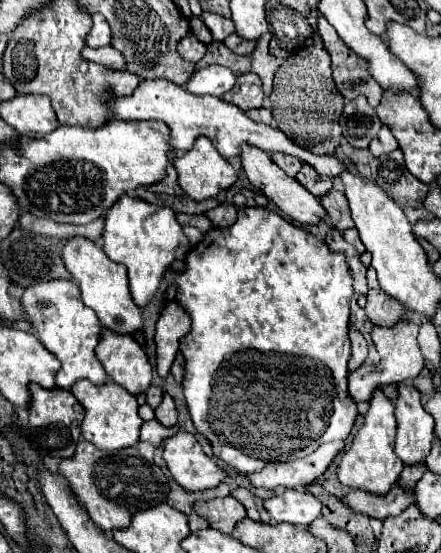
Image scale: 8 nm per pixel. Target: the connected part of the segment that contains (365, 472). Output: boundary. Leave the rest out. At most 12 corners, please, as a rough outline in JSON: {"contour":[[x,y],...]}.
{"contour":[[375,390],[339,482],[385,496],[405,466],[395,404]]}

